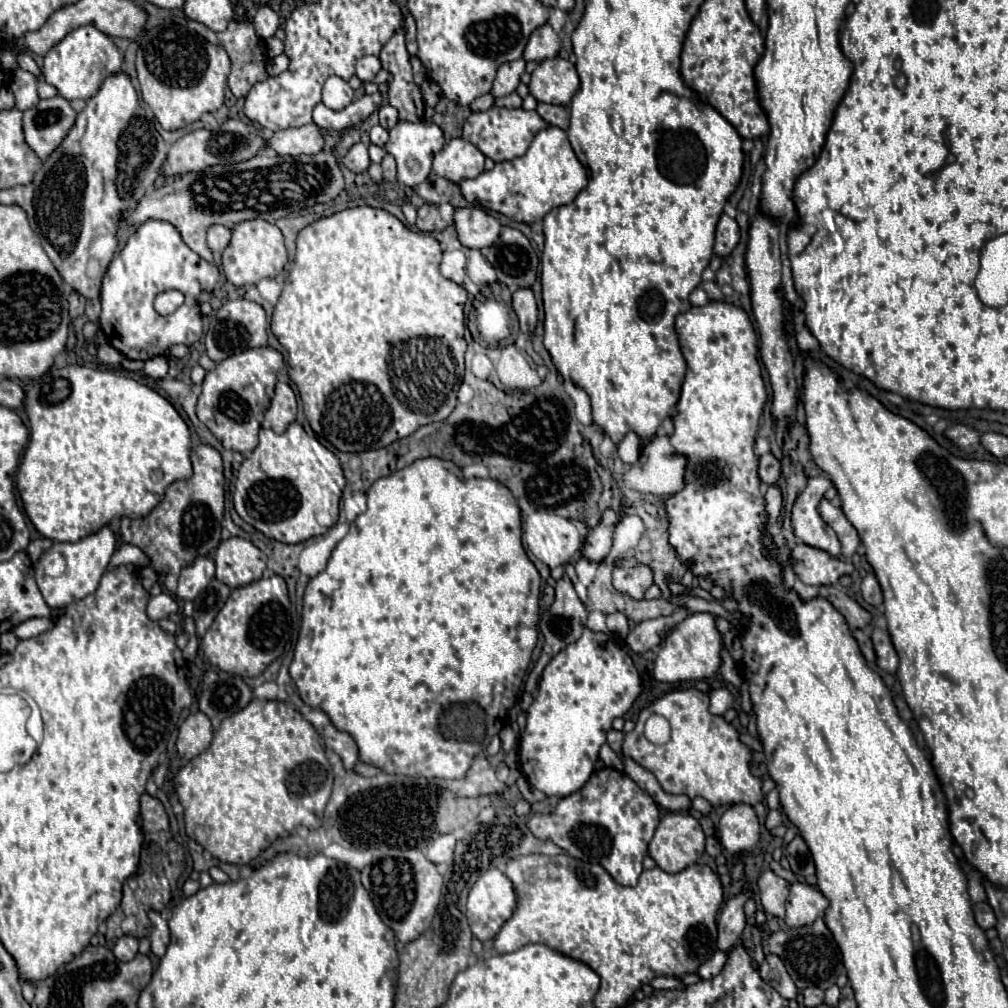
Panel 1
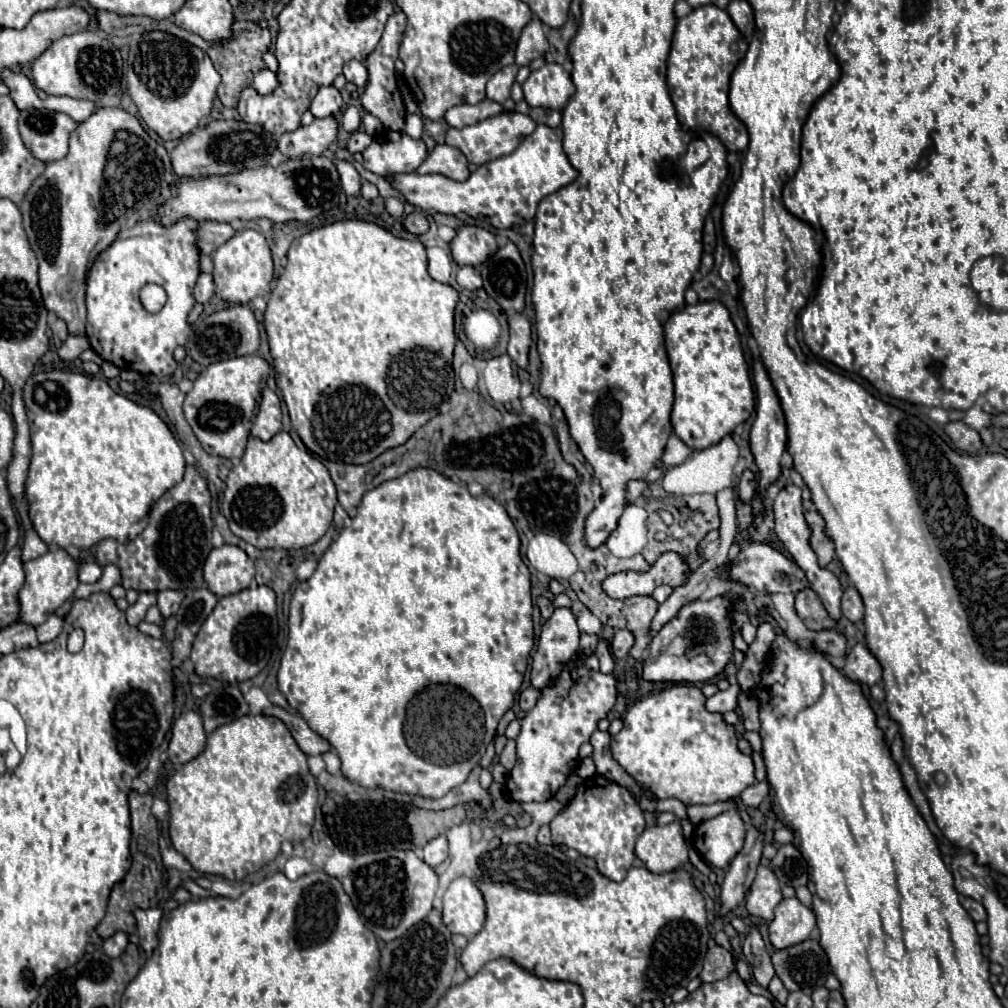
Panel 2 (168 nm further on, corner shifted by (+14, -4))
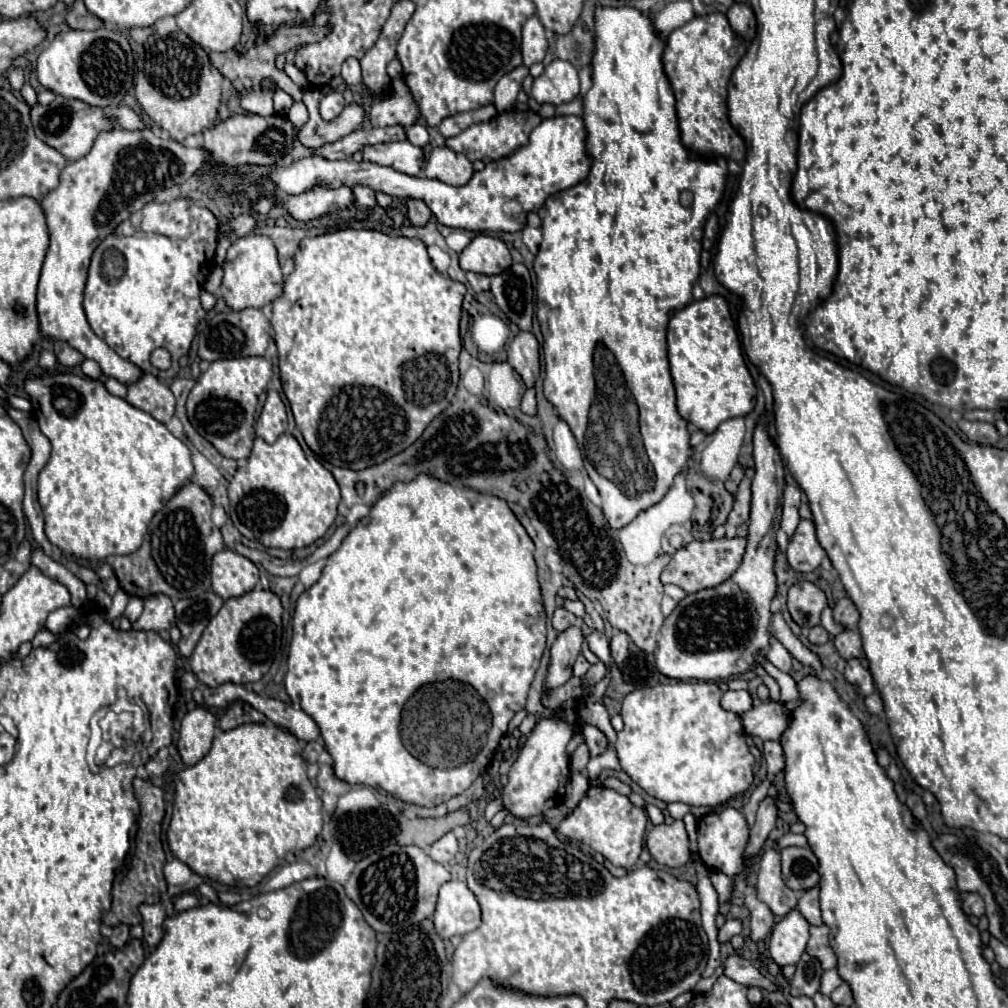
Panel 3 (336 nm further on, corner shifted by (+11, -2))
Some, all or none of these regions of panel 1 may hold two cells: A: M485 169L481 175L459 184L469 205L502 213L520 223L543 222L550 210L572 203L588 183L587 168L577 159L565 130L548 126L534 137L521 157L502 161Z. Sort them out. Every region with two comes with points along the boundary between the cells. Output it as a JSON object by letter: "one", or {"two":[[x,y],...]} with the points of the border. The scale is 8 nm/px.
{"A":"one"}

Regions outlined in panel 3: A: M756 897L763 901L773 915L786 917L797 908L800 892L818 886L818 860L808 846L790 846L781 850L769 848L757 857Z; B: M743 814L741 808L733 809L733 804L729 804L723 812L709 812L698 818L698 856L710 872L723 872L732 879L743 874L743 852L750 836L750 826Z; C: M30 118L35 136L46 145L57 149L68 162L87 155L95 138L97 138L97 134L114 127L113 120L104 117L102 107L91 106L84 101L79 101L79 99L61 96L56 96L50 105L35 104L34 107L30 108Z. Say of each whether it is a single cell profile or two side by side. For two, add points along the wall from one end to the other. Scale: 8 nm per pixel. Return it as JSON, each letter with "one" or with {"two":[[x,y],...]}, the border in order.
{"A":{"two":[[778,850],[781,878],[791,889],[799,892]]},"B":"one","C":"one"}

